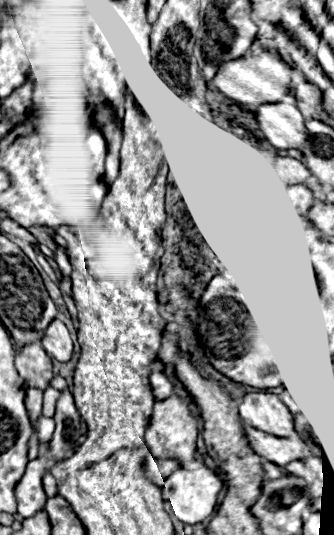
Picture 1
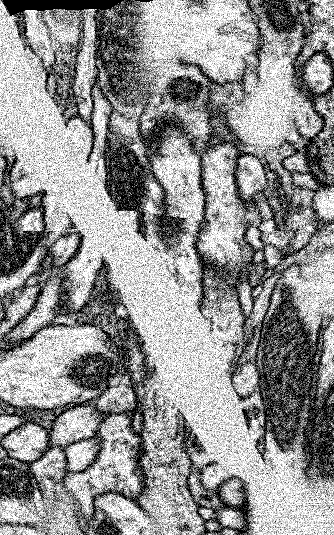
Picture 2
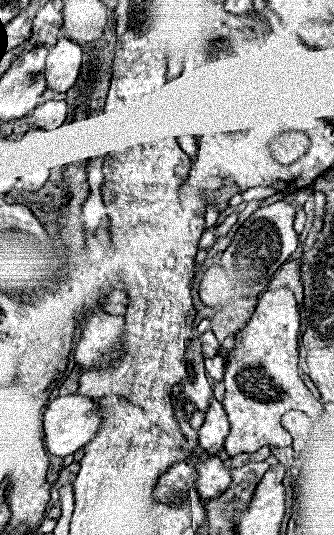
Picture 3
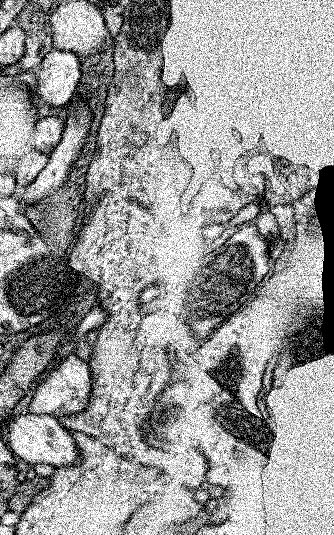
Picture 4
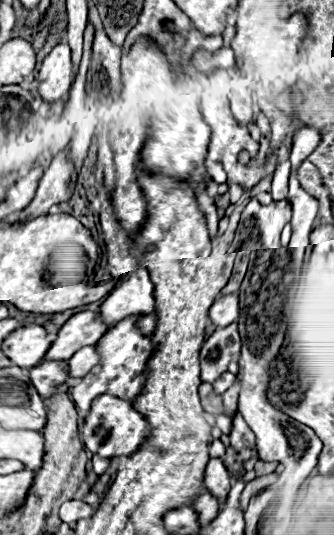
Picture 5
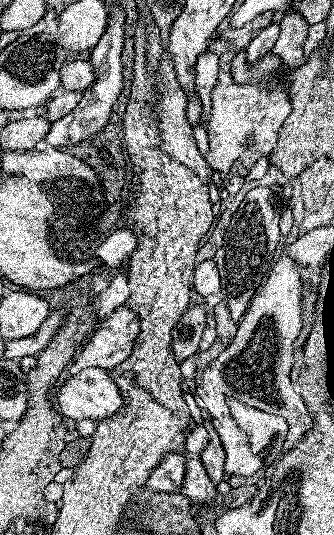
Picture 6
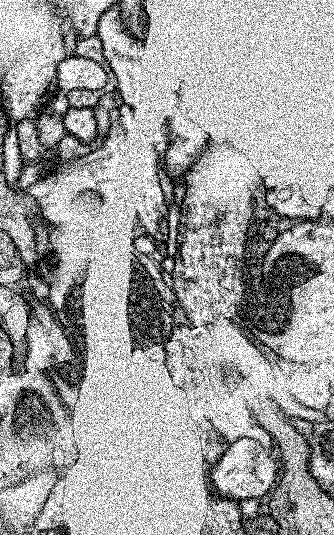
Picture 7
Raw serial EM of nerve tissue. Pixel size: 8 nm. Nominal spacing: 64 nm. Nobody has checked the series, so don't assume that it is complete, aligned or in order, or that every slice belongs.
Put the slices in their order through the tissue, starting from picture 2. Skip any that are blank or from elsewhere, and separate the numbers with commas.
2, 5, 7, 6, 4, 1, 3

